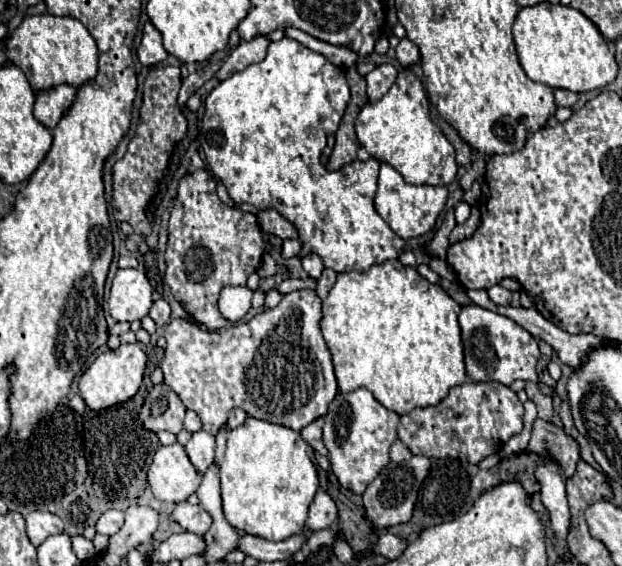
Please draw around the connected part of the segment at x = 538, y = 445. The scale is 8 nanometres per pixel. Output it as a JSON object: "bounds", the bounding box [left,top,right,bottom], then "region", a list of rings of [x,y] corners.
{"bounds":[528,419,580,479],"region":[[[542,419],[534,421],[528,451],[536,453],[536,455],[548,453],[548,455],[556,457],[560,461],[560,465],[564,467],[564,473],[568,479],[574,475],[576,465],[580,461],[580,447],[578,447],[576,439],[566,435],[562,427],[556,427]]]}

